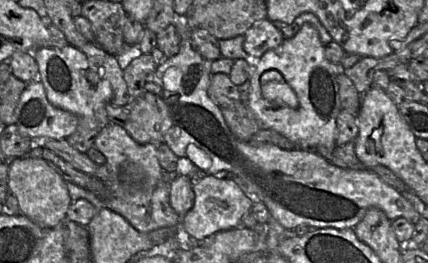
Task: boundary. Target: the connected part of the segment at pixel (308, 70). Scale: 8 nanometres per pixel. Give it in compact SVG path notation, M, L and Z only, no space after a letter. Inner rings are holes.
M305 23L298 33L285 39L276 48L266 51L252 63L247 106L261 121L264 128L272 129L296 145L316 152L332 151L336 147L336 119L342 109L338 94L337 72L326 57L318 31ZM266 71L278 71L295 91L298 106L295 108L267 101L261 93L261 76Z

